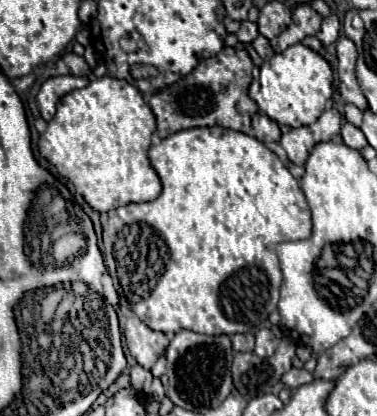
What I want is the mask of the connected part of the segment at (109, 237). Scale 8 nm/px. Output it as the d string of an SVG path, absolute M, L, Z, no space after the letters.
M197 127L197 129L185 129L177 131L165 139L161 139L157 145L151 145L149 159L157 175L161 177L163 191L155 201L149 203L129 203L123 207L117 207L109 213L107 221L103 223L103 247L105 247L105 267L109 275L119 285L119 295L127 301L129 309L153 331L161 331L165 335L173 335L181 329L189 329L195 333L205 335L235 335L235 333L253 333L257 331L269 317L271 311L277 309L279 303L279 287L281 287L281 269L279 259L275 253L275 245L285 241L299 241L311 237L311 211L307 205L307 199L303 191L299 189L297 179L287 171L287 167L279 161L279 157L269 151L261 141L255 137L249 137L239 131L223 129L223 127Z

